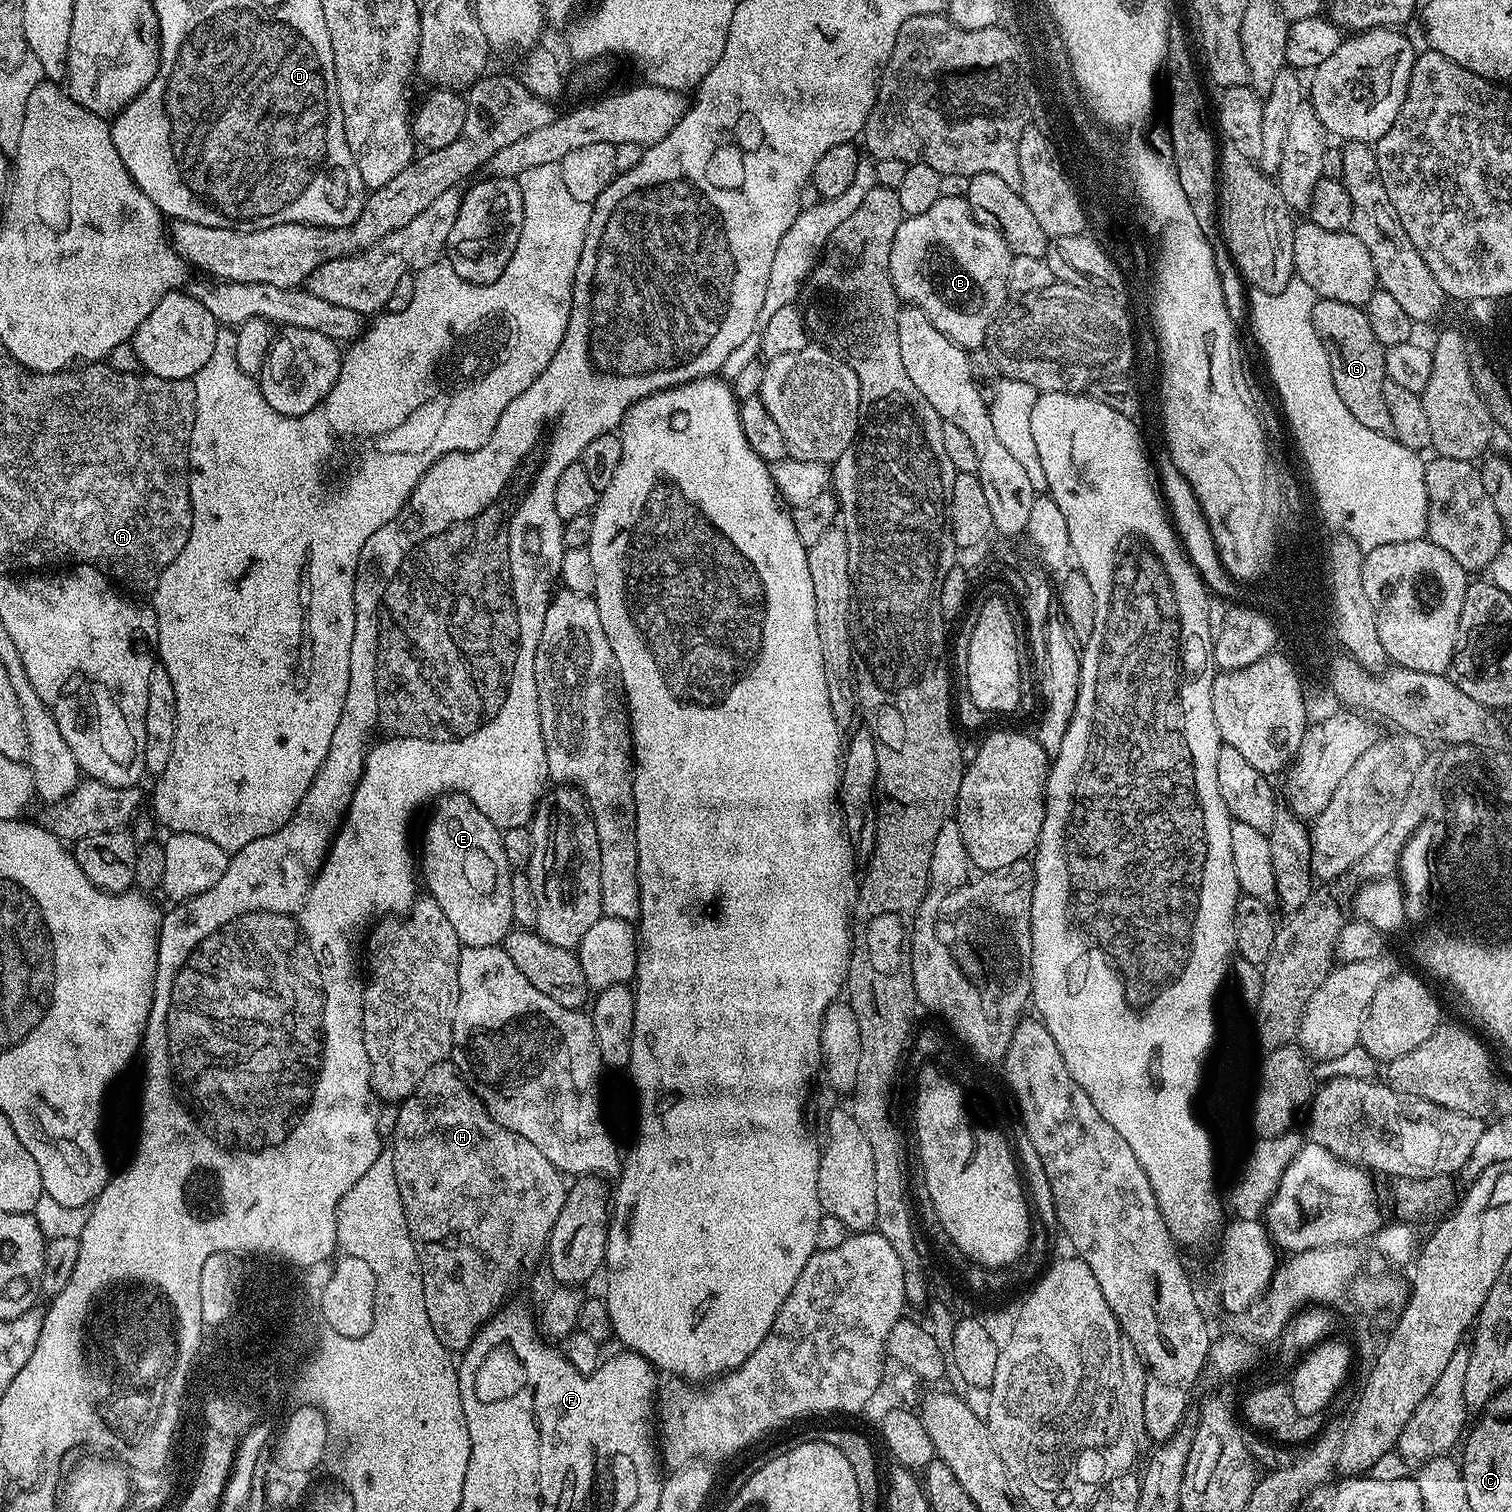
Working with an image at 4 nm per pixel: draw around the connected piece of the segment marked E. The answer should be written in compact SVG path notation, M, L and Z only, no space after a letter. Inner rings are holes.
M449 792L435 801L436 809L432 812L432 817L428 820L428 825L424 828L424 853L419 853L418 868L422 873L422 884L428 887L427 895L436 900L438 906L442 908L442 912L446 914L447 921L454 928L454 932L460 939L461 945L465 948L473 948L474 946L500 946L503 945L504 939L507 938L509 932L513 931L512 922L512 903L510 902L510 890L512 889L513 869L508 867L508 859L506 858L506 850L504 849L504 838L501 829L494 826L494 822L490 822L490 818L486 818L486 814L482 814L482 810L478 810L476 803L466 795L465 792Z

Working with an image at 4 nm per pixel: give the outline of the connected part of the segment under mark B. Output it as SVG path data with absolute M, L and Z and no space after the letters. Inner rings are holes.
M944 194L934 206L930 206L930 210L909 216L898 226L890 250L890 274L893 289L905 305L922 310L932 325L942 330L942 334L959 348L980 350L984 348L992 320L1009 303L1008 279L1012 260L1012 251L1006 246L1002 234L979 224L963 195Z

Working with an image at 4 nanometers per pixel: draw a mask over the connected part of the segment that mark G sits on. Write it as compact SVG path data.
M1317 299L1312 311L1312 321L1316 333L1320 335L1320 343L1328 349L1334 390L1338 390L1338 398L1346 402L1346 410L1375 432L1391 433L1390 410L1386 410L1384 397L1384 345L1374 338L1374 330L1370 330L1370 318L1366 318L1363 307L1358 304L1334 302Z

